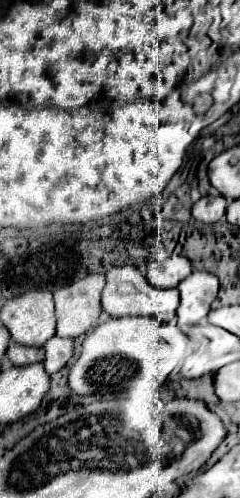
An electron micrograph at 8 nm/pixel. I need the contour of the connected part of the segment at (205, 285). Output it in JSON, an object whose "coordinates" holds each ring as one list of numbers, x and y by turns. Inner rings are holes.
{"coordinates":[[192,272,192,276,184,278,176,290,180,292,180,306,176,310,178,326,186,328,208,316,218,294,218,278,210,272]]}

